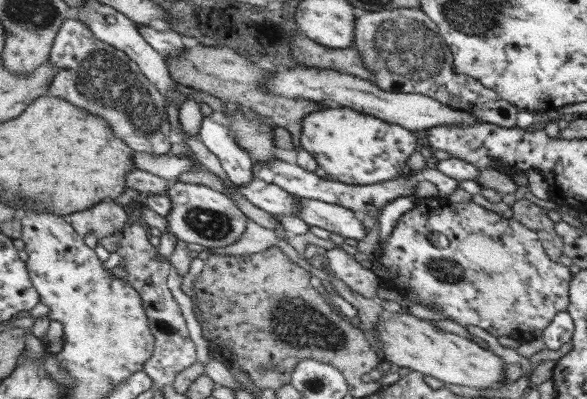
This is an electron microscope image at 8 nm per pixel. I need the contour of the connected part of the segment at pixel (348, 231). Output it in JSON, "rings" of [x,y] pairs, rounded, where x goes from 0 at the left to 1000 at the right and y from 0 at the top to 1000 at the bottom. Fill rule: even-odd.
{"rings":[[[511,496],[506,546],[518,551],[526,566],[542,566],[562,584],[579,586],[584,596],[603,596],[608,607],[625,591],[618,559],[605,544],[603,529],[578,516],[547,506],[532,496]]]}

